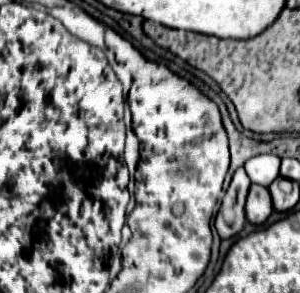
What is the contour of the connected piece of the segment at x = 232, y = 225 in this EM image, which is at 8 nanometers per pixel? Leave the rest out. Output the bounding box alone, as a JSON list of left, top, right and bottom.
[215,167,249,239]

